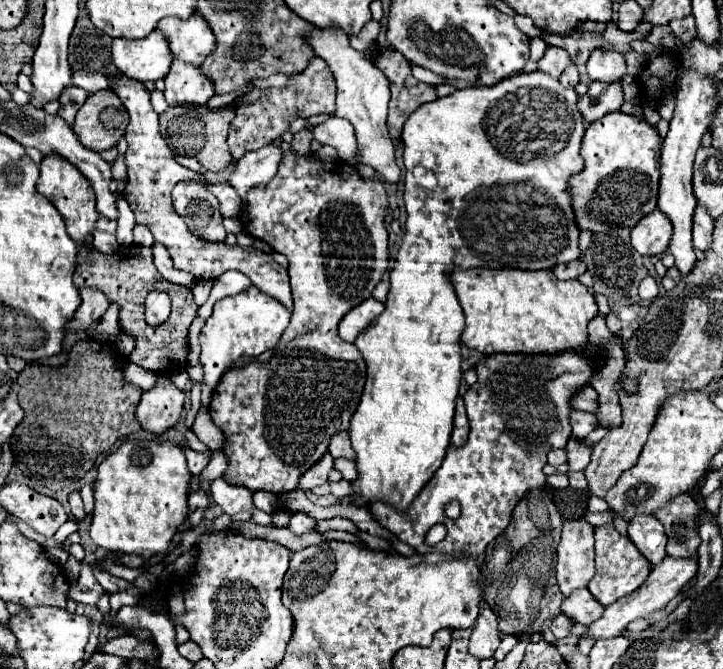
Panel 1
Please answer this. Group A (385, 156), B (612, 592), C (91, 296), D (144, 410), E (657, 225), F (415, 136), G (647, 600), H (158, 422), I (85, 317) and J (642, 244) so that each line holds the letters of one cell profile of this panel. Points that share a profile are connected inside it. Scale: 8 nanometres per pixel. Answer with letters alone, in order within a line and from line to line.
A
B
C I
D H
E J
F
G

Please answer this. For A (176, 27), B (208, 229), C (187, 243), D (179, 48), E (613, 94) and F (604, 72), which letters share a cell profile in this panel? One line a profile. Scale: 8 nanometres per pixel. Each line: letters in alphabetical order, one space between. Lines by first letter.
A D
B
C
E
F

